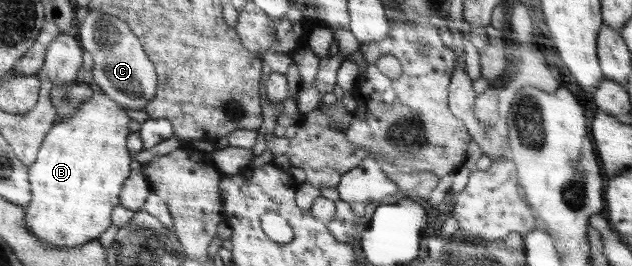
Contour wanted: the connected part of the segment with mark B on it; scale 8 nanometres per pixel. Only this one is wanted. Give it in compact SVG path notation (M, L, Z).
M99 90L79 107L79 111L75 111L75 115L51 126L35 161L28 165L32 201L23 207L26 226L38 240L50 246L80 246L99 239L99 235L112 224L113 208L120 204L121 188L132 171L129 165L131 153L126 146L130 132L130 118L125 110Z

